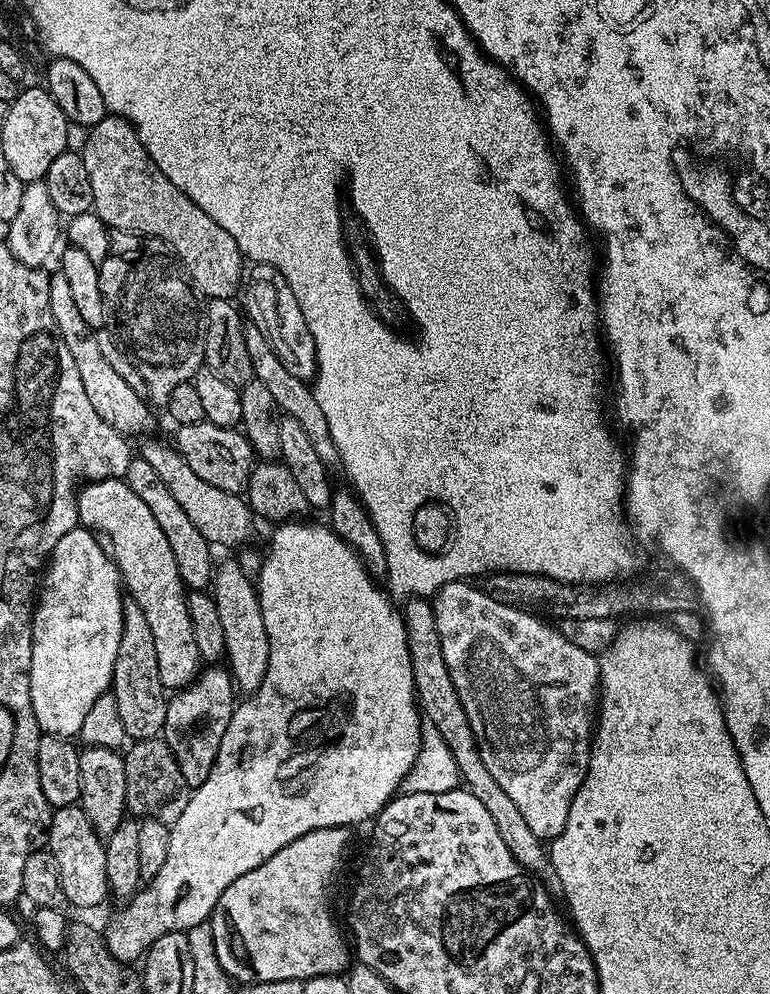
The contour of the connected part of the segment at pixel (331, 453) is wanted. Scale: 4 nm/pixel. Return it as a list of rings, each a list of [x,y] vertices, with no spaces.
[[[256,324],[243,325],[246,338],[246,350],[250,350],[252,371],[255,379],[270,390],[277,406],[283,415],[294,418],[302,430],[306,430],[306,438],[310,438],[310,446],[314,446],[318,458],[322,458],[325,468],[332,470],[340,463],[338,446],[334,446],[334,438],[330,438],[330,426],[326,426],[326,414],[322,414],[322,406],[318,406],[315,391],[305,381],[300,380],[287,363],[273,349],[271,339],[266,335],[265,329]]]

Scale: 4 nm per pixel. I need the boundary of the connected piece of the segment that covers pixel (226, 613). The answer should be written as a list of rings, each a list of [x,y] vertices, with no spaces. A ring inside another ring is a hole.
[[[232,558],[217,565],[210,586],[221,619],[226,662],[235,685],[248,694],[257,693],[270,658],[270,642],[262,622],[257,585],[246,577],[239,561]],[[228,660],[228,661],[227,661]]]

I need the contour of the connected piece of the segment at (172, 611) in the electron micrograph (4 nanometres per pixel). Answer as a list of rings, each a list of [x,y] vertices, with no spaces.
[[[92,488],[92,500],[96,500],[96,504],[92,504],[92,508],[96,508],[96,520],[106,521],[102,532],[108,537],[110,555],[116,561],[123,587],[142,609],[150,626],[161,682],[168,690],[187,688],[201,671],[202,657],[194,638],[192,612],[188,608],[189,593],[184,587],[184,579],[178,574],[178,562],[174,562],[174,550],[170,550],[170,542],[166,542],[162,526],[158,526],[146,502],[142,502],[134,490],[124,492],[124,488],[116,488],[116,492],[104,496],[104,492]]]

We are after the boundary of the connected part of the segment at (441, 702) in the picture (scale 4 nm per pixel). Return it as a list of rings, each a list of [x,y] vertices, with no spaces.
[[[424,598],[405,599],[402,604],[402,615],[410,650],[412,677],[416,687],[416,703],[423,719],[432,722],[438,733],[442,734],[443,741],[450,748],[450,754],[454,756],[454,762],[457,763],[463,787],[484,802],[506,846],[515,849],[516,843],[520,840],[516,831],[521,831],[522,821],[516,815],[514,802],[506,798],[506,790],[502,790],[502,786],[494,782],[494,774],[490,774],[490,770],[486,770],[482,762],[482,754],[474,730],[470,726],[470,718],[466,718],[466,706],[462,706],[462,698],[458,698],[458,690],[454,690],[454,678],[450,678],[448,673],[446,658],[442,658],[442,642],[438,638],[438,622],[431,603]]]

